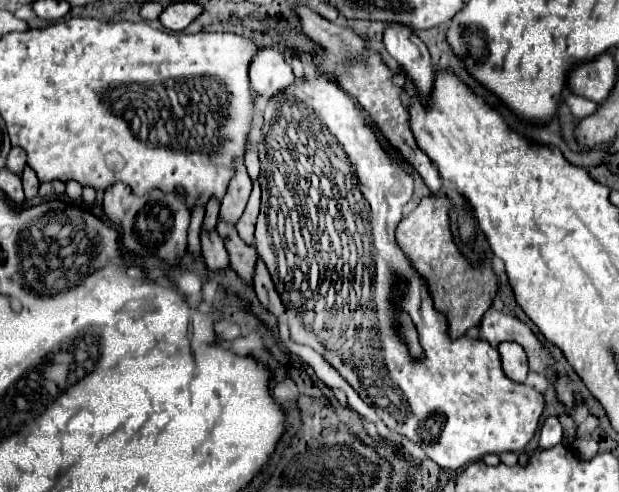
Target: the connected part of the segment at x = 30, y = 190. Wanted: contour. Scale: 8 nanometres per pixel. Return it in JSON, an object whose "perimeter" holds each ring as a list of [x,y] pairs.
{"perimeter":[[[27,166],[21,174],[21,180],[23,180],[23,190],[25,190],[25,198],[31,200],[33,196],[37,196],[37,188],[39,188],[39,180],[35,176],[35,172]]]}

